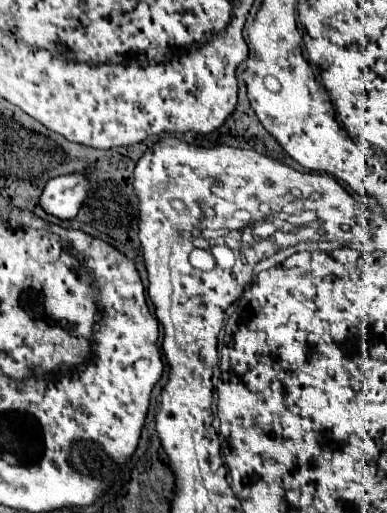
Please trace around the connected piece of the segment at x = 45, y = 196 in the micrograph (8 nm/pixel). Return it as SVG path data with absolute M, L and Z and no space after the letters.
M58 176L48 180L38 206L58 220L72 220L86 198L86 180L82 176Z

